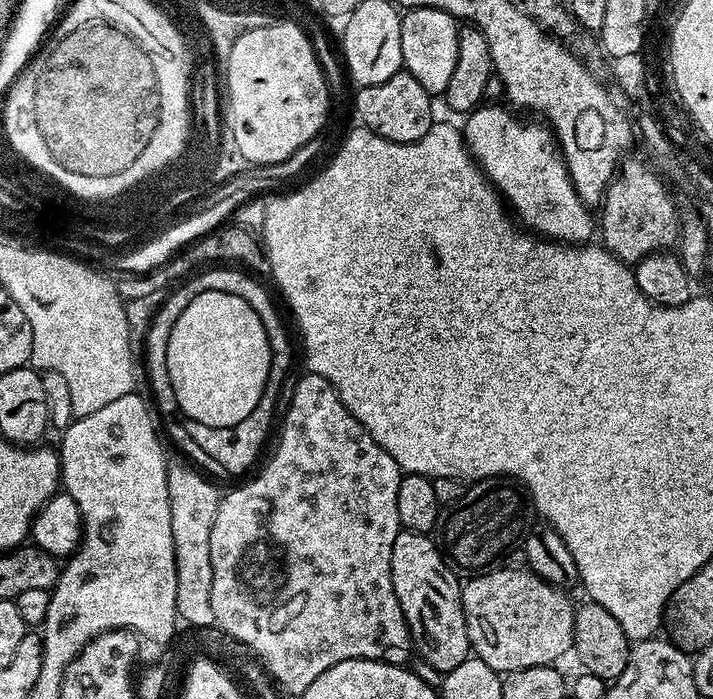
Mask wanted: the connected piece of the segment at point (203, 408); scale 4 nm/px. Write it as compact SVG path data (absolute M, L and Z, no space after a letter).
M198 294L198 298L194 298L186 310L182 310L178 322L174 322L174 330L170 330L170 342L166 346L166 370L170 374L170 386L174 386L180 412L187 419L202 422L202 426L234 426L242 422L242 418L247 418L250 410L258 406L258 398L262 398L271 365L272 347L266 330L258 314L254 314L250 302L238 294Z

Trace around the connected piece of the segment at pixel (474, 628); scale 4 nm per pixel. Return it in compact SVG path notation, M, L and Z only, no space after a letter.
M497 566L491 572L473 576L463 581L460 590L460 601L464 607L464 621L468 627L468 642L471 651L486 666L495 672L507 674L526 670L530 666L543 664L555 665L564 655L573 651L572 635L574 634L574 604L568 601L569 593L563 588L555 588L538 578L527 567L508 568Z

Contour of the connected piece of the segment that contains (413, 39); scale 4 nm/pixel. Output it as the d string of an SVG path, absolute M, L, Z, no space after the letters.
M413 8L403 13L400 22L402 34L403 71L414 74L422 90L429 94L443 94L450 86L454 65L458 63L458 34L461 25L455 16L437 8Z

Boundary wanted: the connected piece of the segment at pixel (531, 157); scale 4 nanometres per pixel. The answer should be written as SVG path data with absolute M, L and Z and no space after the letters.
M485 103L467 113L465 120L468 121L462 124L464 142L472 159L480 165L480 171L488 177L488 183L500 193L511 215L537 237L567 245L591 241L594 236L593 213L592 216L588 213L591 212L589 205L584 204L578 190L574 190L574 182L564 165L564 156L560 153L560 146L552 129L543 123L531 124L528 120L519 120L515 111L500 107L499 103Z

